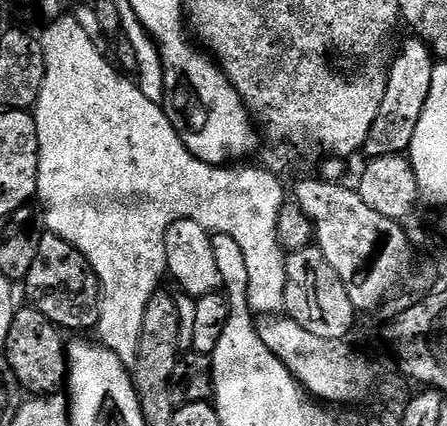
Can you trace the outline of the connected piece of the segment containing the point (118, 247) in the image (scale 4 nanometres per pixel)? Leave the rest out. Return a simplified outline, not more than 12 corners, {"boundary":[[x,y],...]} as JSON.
{"boundary":[[72,16],[38,41],[38,203],[138,356],[170,224],[283,311],[284,186],[195,158]]}

